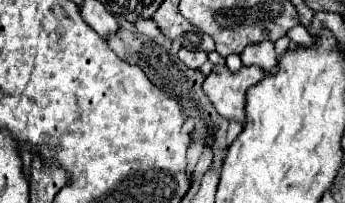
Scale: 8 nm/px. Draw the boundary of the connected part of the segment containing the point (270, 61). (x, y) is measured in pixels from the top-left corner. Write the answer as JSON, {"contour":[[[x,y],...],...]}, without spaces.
{"contour":[[[260,42],[260,44],[250,44],[244,48],[244,52],[240,54],[244,66],[260,66],[266,74],[270,72],[270,68],[274,68],[278,64],[278,58],[274,54],[274,44],[272,42]]]}

